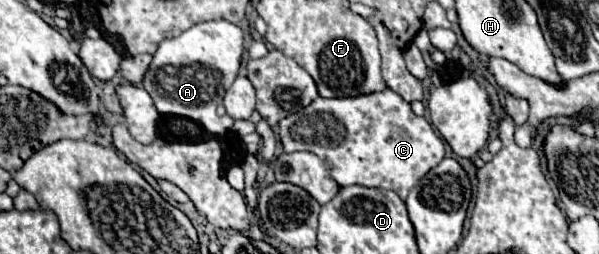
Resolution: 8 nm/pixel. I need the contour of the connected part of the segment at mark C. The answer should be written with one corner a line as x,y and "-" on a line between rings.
391,87
385,91
375,91
359,97
317,97
311,105
299,109
297,113
287,115
279,121
279,137
285,153
309,151
315,153
329,169
331,177
341,185
363,185
377,189
391,189
401,199
409,195
409,191
419,183
419,179
431,171
445,157
445,145
441,137
433,131
431,123
425,117
419,117
411,111
411,105
399,97

